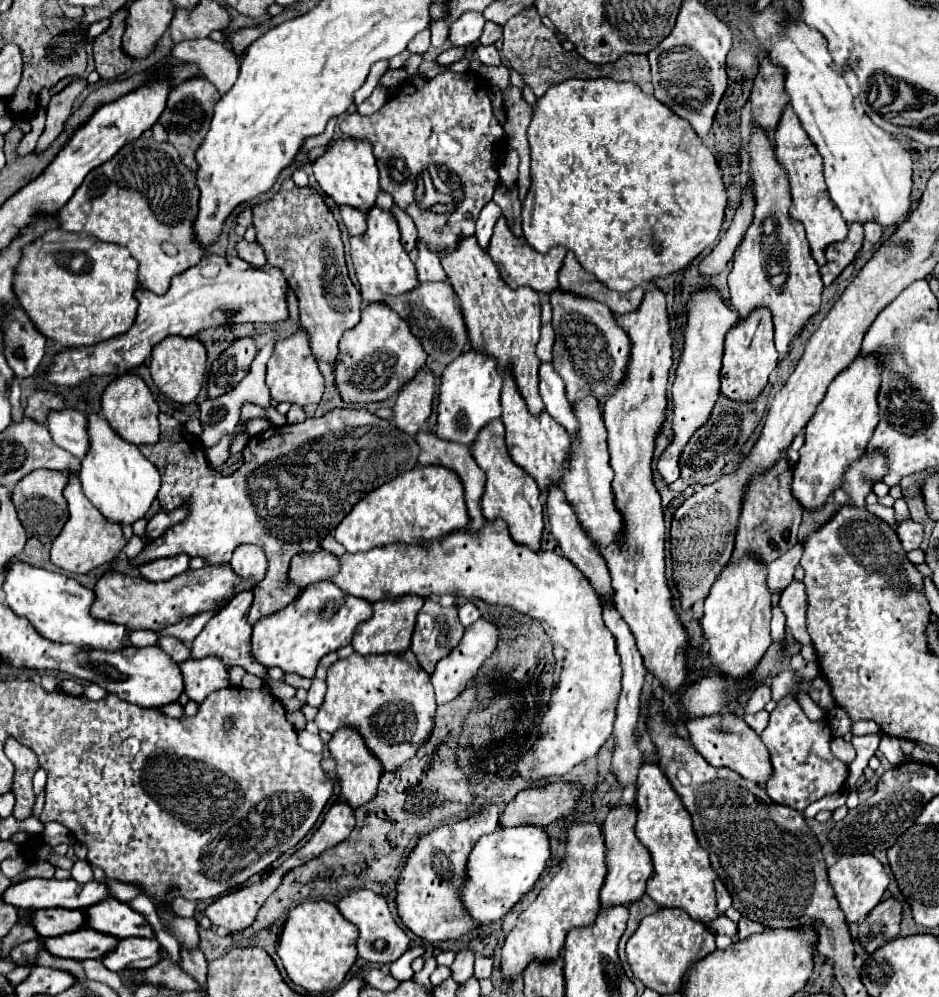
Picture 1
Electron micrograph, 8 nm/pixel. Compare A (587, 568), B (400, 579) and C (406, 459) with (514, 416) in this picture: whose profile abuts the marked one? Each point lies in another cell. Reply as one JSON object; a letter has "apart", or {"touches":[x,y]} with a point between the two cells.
{"A":{"touches":[550,486]},"B":"apart","C":"apart"}

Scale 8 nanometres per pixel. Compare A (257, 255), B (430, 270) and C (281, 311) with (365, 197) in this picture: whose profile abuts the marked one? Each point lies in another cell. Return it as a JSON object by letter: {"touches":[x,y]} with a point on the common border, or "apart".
{"A":"apart","B":"apart","C":"apart"}

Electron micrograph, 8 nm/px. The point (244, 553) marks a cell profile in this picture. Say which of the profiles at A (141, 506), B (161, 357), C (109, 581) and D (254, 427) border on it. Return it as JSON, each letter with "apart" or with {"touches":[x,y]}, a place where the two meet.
{"A":"apart","B":"apart","C":{"touches":[237,575]},"D":"apart"}

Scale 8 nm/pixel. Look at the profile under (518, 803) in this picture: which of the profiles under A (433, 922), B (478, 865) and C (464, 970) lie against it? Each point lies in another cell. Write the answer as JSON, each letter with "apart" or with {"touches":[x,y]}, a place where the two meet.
{"A":{"touches":[498,818]},"B":{"touches":[523,823]},"C":"apart"}

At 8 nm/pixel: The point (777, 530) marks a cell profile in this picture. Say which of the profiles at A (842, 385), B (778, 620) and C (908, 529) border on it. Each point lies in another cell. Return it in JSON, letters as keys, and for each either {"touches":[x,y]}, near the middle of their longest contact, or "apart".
{"A":{"touches":[792,491]},"B":"apart","C":"apart"}

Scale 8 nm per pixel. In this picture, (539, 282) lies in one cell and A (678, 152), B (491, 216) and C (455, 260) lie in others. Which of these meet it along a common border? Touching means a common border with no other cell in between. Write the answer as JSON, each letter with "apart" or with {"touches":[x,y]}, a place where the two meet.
{"A":{"touches":[542,252]},"B":{"touches":[492,231]},"C":{"touches":[503,279]}}

